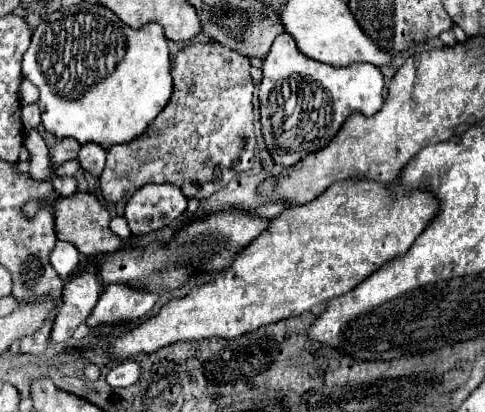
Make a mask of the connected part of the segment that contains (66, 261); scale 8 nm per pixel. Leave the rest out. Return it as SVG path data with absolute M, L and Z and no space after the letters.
M59 240L55 244L49 260L51 260L51 266L57 270L57 274L61 278L67 278L69 272L73 272L73 268L77 268L77 264L81 260L81 254L77 252L77 248L73 244Z

